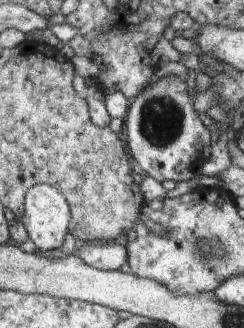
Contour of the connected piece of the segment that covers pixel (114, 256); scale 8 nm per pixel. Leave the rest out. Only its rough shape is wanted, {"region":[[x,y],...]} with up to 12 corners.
{"region":[[123,241],[85,244],[76,255],[101,271],[127,261]]}

